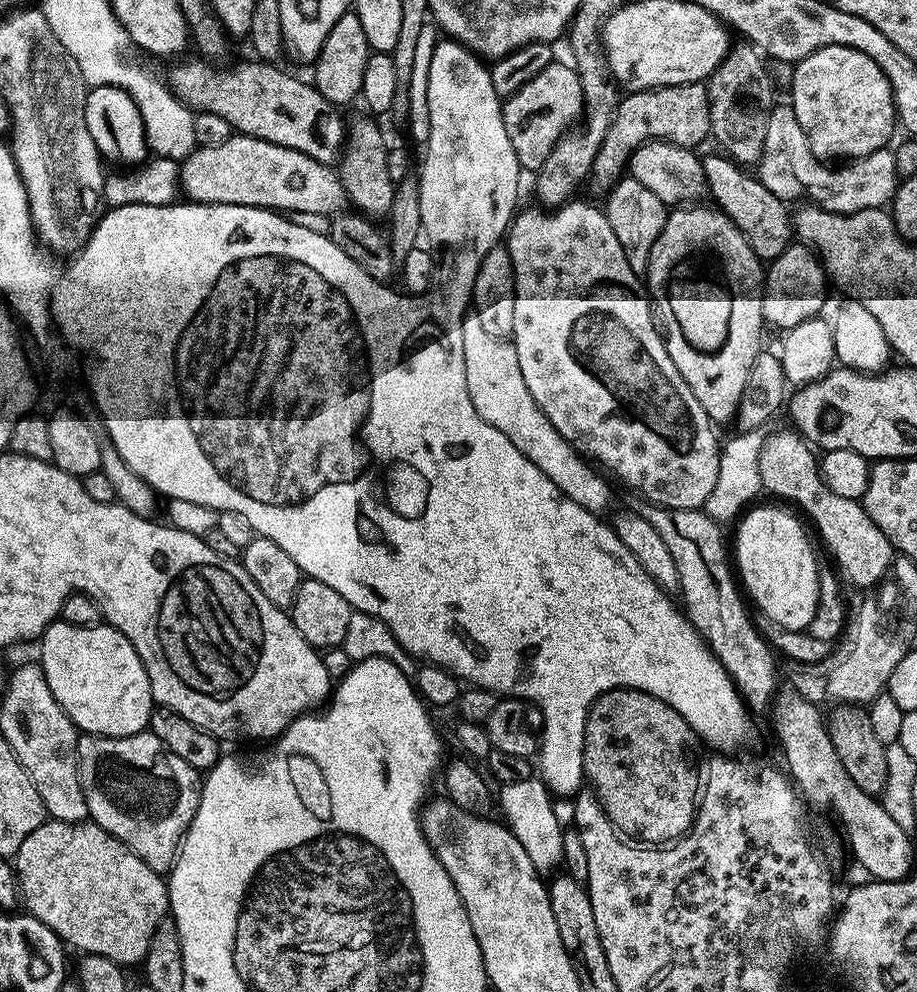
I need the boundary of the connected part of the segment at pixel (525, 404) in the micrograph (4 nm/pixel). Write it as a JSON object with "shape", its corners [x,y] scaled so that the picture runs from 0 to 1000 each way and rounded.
{"shape":[[[517,317],[506,321],[504,349],[508,361],[508,389],[513,393],[517,413],[521,413],[521,417],[526,417],[526,421],[530,421],[539,433],[547,433],[547,438],[552,438],[552,442],[556,442],[556,446],[561,446],[561,450],[565,450],[565,454],[569,454],[569,458],[574,458],[574,462],[578,462],[578,466],[582,466],[591,478],[599,480],[616,500],[630,506],[630,510],[641,516],[659,518],[667,504],[666,490],[622,446],[617,446],[617,442],[613,442],[613,438],[609,438],[609,433],[604,433],[595,417],[591,417],[578,393],[574,393],[574,381],[569,381],[569,369],[565,369],[562,349],[553,342],[530,337],[526,321]]]}

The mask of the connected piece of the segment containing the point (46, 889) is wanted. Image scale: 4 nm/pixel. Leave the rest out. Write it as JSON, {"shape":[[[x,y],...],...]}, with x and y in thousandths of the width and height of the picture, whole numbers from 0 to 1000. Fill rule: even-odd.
{"shape":[[[53,826],[46,833],[41,833],[41,837],[37,837],[37,841],[33,841],[33,845],[28,845],[28,849],[24,849],[24,853],[17,858],[15,870],[17,881],[22,885],[22,897],[28,915],[31,911],[29,918],[50,933],[55,933],[55,938],[59,938],[59,942],[63,942],[75,957],[84,956],[84,961],[87,962],[120,966],[125,972],[132,974],[141,974],[140,972],[152,973],[157,969],[159,962],[164,958],[166,947],[172,938],[172,933],[185,919],[183,913],[183,892],[180,884],[164,873],[159,873],[159,869],[155,869],[155,865],[150,865],[150,861],[146,861],[146,857],[138,855],[132,847],[124,845],[119,839],[111,837],[106,831],[99,829],[73,831],[67,827]]]}

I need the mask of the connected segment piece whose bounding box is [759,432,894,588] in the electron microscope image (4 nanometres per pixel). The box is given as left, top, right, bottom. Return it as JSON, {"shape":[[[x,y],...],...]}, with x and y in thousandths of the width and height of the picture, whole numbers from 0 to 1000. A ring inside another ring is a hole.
{"shape":[[[848,435],[840,444],[832,445],[828,458],[832,495],[856,500],[870,511],[877,512],[878,518],[890,527],[904,558],[912,564],[911,572],[924,588],[926,585],[938,593],[947,593],[954,585],[963,586],[963,581],[969,580],[975,564],[972,546],[957,530],[953,530],[938,504],[918,502],[918,498],[914,498],[899,485],[894,479],[891,457],[885,457],[887,449],[874,436],[872,440],[868,435]]]}

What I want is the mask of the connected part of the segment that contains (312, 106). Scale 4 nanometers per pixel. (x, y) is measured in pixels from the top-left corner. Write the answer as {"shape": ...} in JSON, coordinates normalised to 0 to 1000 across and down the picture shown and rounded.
{"shape":[[[217,63],[218,65],[198,65],[188,73],[188,81],[185,80],[185,89],[191,94],[193,100],[197,102],[202,107],[213,111],[218,115],[229,115],[237,117],[240,120],[244,120],[253,131],[256,131],[264,137],[276,137],[277,139],[284,139],[290,143],[299,143],[303,147],[312,147],[316,151],[325,151],[329,155],[334,155],[338,159],[346,161],[349,165],[356,165],[359,167],[365,166],[374,158],[377,152],[377,125],[371,122],[371,117],[368,110],[353,98],[345,88],[339,84],[330,85],[323,77],[317,77],[314,73],[309,73],[308,70],[301,69],[305,67],[289,67],[287,64],[279,63],[276,69],[273,69],[266,73],[240,73],[244,71],[237,71],[230,64]]]}

